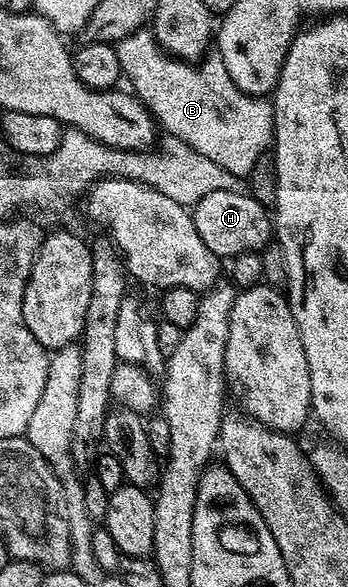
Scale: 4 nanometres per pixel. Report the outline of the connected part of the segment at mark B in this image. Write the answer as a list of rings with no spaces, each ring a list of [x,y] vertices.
[[[149,30],[133,31],[132,34],[119,39],[117,44],[120,57],[120,69],[129,90],[138,96],[154,117],[155,124],[163,127],[166,135],[174,135],[184,141],[196,153],[204,153],[208,161],[216,161],[228,173],[239,177],[249,176],[249,171],[258,163],[262,154],[271,150],[274,141],[274,104],[269,98],[244,93],[228,77],[228,69],[224,69],[224,61],[217,53],[205,56],[197,65],[190,61],[175,59],[166,54],[154,40]]]

